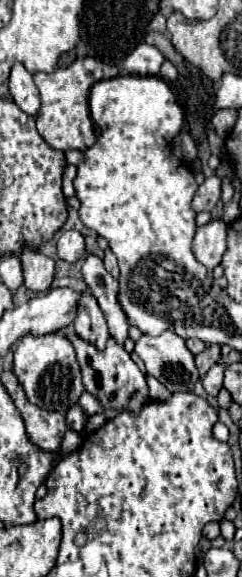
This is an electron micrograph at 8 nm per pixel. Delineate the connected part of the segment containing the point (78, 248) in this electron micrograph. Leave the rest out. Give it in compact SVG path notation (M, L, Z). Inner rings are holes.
M75 229L63 231L59 241L57 241L57 253L67 263L75 263L77 259L81 259L85 255L83 235L79 231L75 231Z

